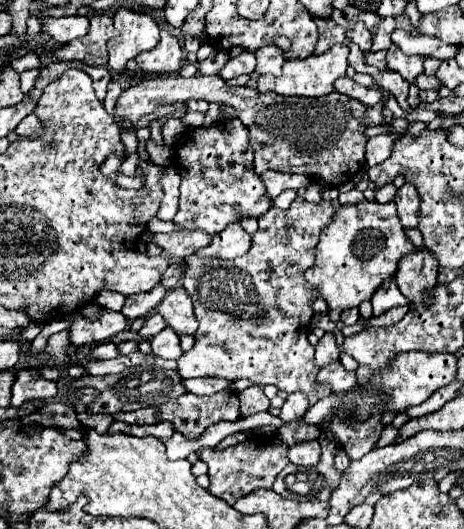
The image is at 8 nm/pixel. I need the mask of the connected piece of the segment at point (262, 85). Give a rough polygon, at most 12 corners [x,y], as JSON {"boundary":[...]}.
{"boundary":[[349,47],[287,59],[283,75],[261,75],[257,89],[323,97],[345,75]]}

